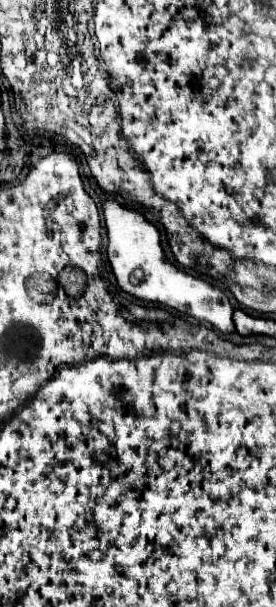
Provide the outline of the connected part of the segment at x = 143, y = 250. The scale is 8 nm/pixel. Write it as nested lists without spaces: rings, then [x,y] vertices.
[[[105,201],[103,213],[105,213],[105,227],[107,227],[107,239],[109,239],[107,259],[123,291],[127,291],[129,295],[145,303],[165,305],[181,313],[187,313],[199,321],[207,321],[221,333],[235,331],[233,305],[229,303],[229,297],[225,295],[225,291],[169,263],[165,259],[165,253],[161,247],[161,235],[155,225],[151,225],[141,213],[121,207],[117,201]]]

